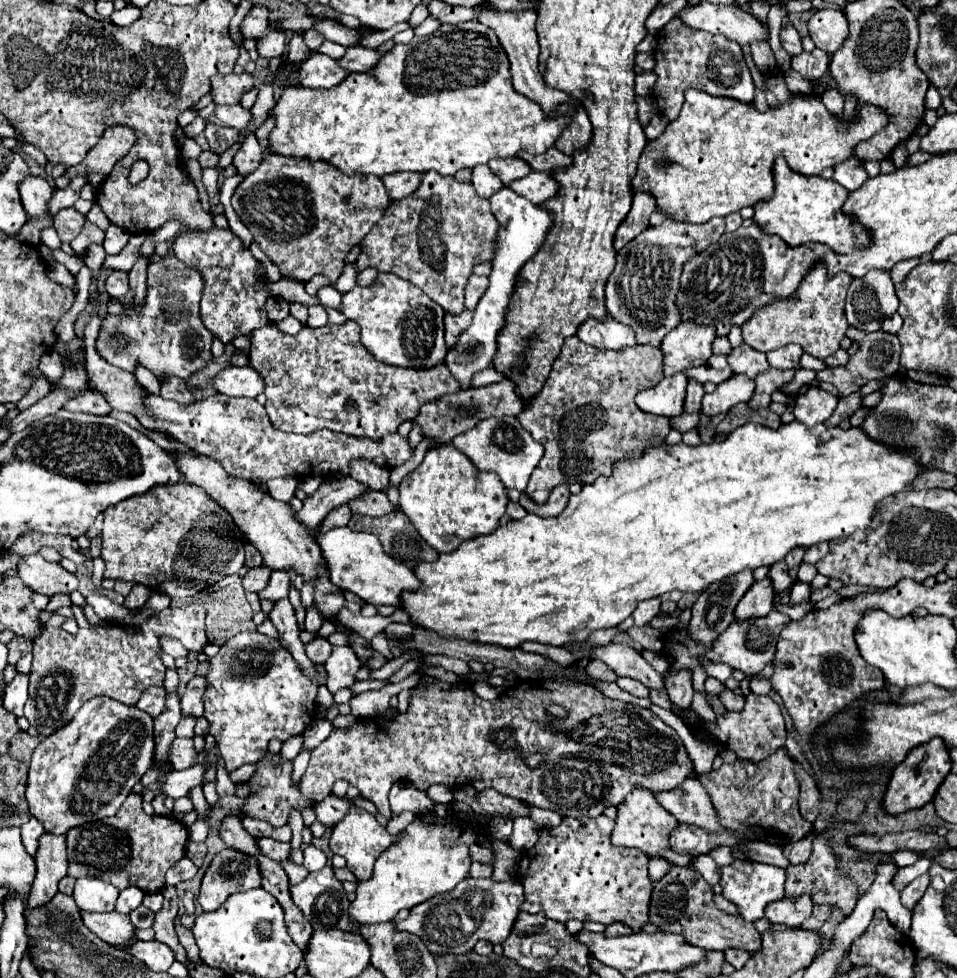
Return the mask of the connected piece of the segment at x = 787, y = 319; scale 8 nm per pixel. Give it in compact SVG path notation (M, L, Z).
M814 266L804 276L794 296L760 308L748 322L742 324L744 342L760 352L770 352L794 342L800 344L806 354L824 360L840 348L840 340L846 336L848 322L844 316L844 298L850 282L852 276L848 274L836 274L828 280L826 270L822 266Z

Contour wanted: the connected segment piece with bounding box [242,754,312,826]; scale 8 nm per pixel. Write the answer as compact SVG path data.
M278 754L274 756L266 756L264 760L258 762L258 772L256 776L248 782L252 788L252 794L246 798L244 804L244 812L252 818L258 820L266 820L272 826L284 826L288 822L290 810L292 808L302 808L302 806L310 806L312 802L308 798L304 798L298 790L298 786L292 782L292 764L290 762L282 762Z

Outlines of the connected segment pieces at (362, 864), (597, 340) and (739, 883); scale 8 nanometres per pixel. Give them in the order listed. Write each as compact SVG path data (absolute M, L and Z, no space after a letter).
M352 806L348 810L348 814L332 826L330 830L330 850L338 856L344 856L348 862L348 870L358 878L358 880L368 880L372 876L374 870L374 862L380 856L380 852L384 852L388 846L392 846L392 842L396 842L400 838L400 834L392 836L388 834L388 830L384 826L380 826L374 818L374 814L366 812L364 808L356 808Z
M610 316L606 322L598 320L586 320L580 330L578 338L598 350L622 350L626 346L636 346L636 336L634 330L612 320Z
M734 860L730 866L720 868L722 894L738 906L740 916L748 922L760 920L764 916L764 908L768 902L784 898L784 880L786 872L782 868L774 868L770 864L760 864L752 860Z

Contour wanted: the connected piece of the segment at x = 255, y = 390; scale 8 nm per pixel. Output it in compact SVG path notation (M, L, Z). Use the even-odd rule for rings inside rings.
M230 366L214 378L214 388L226 396L256 398L264 392L264 380L252 366Z

